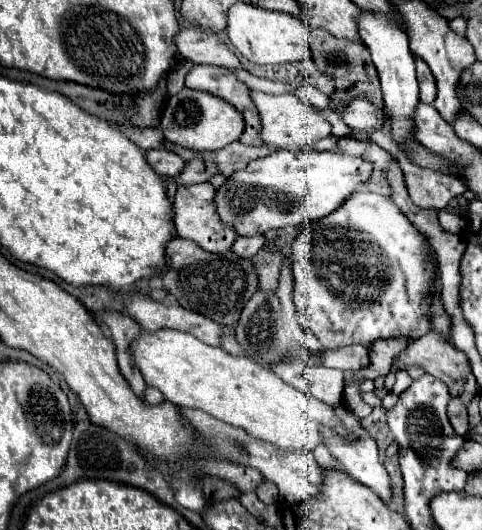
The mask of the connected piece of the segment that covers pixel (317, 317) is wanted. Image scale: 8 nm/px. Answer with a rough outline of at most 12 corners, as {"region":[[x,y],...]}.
{"region":[[352,193],[290,245],[324,347],[430,331],[404,269],[432,249],[390,197]]}

